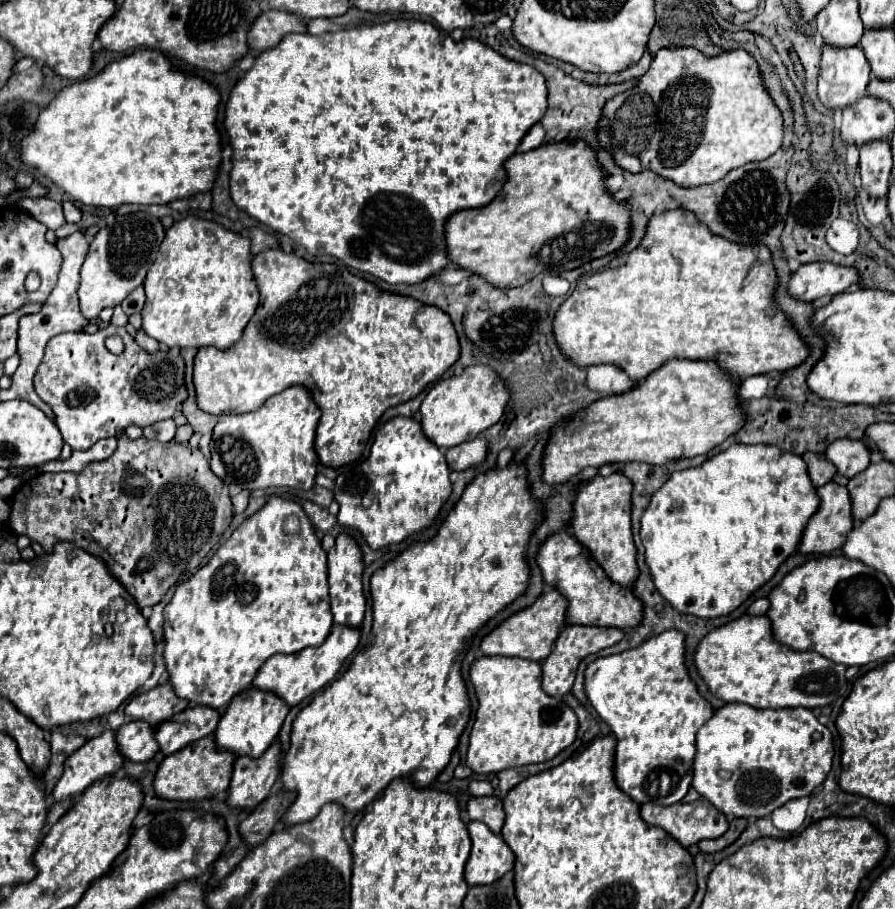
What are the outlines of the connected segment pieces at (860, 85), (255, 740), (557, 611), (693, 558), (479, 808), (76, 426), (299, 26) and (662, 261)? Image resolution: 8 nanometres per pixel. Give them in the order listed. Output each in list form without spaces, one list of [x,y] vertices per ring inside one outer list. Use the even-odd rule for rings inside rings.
[[[823,46],[817,94],[825,108],[831,108],[831,110],[841,108],[843,110],[843,108],[853,106],[853,102],[859,102],[865,96],[865,88],[867,88],[869,80],[871,80],[871,68],[859,46],[853,46],[853,48]]]
[[[245,688],[241,694],[237,694],[237,698],[233,698],[233,702],[229,702],[227,710],[221,716],[221,722],[213,734],[217,750],[227,750],[233,752],[235,756],[259,758],[275,740],[287,712],[289,712],[287,704],[275,694]]]
[[[549,590],[541,594],[531,606],[503,620],[491,634],[487,634],[481,640],[479,648],[485,656],[517,656],[539,662],[551,652],[551,646],[559,636],[559,628],[565,622],[565,610],[567,610],[567,600],[557,590]]]
[[[733,444],[729,446],[725,452],[719,452],[715,454],[713,458],[705,460],[701,466],[697,468],[687,468],[687,470],[681,470],[681,472],[675,472],[649,500],[649,506],[647,510],[643,512],[643,518],[641,518],[641,530],[639,530],[639,536],[641,536],[641,542],[645,546],[645,562],[647,562],[647,568],[651,572],[651,578],[653,578],[653,584],[657,586],[657,592],[661,592],[661,596],[675,608],[675,610],[681,610],[683,614],[693,614],[693,616],[699,616],[699,618],[717,618],[717,616],[725,616],[729,612],[733,612],[743,600],[747,600],[747,596],[757,590],[761,584],[765,584],[773,574],[775,570],[779,568],[779,564],[797,550],[799,546],[799,540],[801,540],[801,532],[805,528],[805,524],[809,522],[809,518],[815,514],[819,506],[819,500],[817,500],[817,494],[815,494],[815,488],[813,484],[809,482],[809,474],[807,474],[807,468],[805,468],[805,462],[801,456],[797,454],[791,454],[791,452],[783,452],[781,448],[777,446],[767,446],[767,444]]]
[[[475,796],[467,802],[467,814],[469,820],[485,822],[495,834],[501,832],[501,826],[505,822],[503,804],[497,796]]]
[[[109,324],[95,334],[67,332],[51,338],[35,374],[35,392],[53,408],[63,442],[73,450],[87,450],[101,438],[123,434],[131,424],[145,428],[173,418],[179,402],[187,398],[183,370],[185,364],[177,352],[147,354],[125,328]],[[109,336],[121,336],[125,344],[121,354],[105,348]]]
[[[269,10],[257,16],[257,20],[253,22],[249,30],[247,42],[251,50],[263,52],[279,44],[279,40],[289,32],[305,32],[305,22],[295,14],[281,12],[281,10]]]
[[[667,210],[661,214],[653,214],[651,220],[647,222],[645,228],[645,236],[639,242],[639,246],[629,252],[629,258],[625,264],[617,266],[617,268],[605,268],[599,270],[597,274],[587,274],[585,278],[585,292],[583,292],[583,280],[581,286],[557,308],[555,318],[553,318],[553,336],[555,342],[561,350],[561,354],[565,358],[569,358],[569,362],[587,368],[587,366],[597,366],[597,364],[613,364],[625,370],[625,374],[637,382],[641,378],[645,378],[645,374],[651,374],[653,370],[657,370],[661,366],[661,362],[671,360],[671,358],[687,358],[687,360],[713,360],[717,362],[717,366],[727,372],[733,378],[747,378],[747,376],[757,376],[757,374],[767,374],[767,372],[785,372],[797,364],[801,364],[809,350],[803,344],[803,340],[799,338],[799,334],[791,328],[791,324],[787,322],[785,314],[777,308],[777,304],[773,302],[773,290],[775,290],[775,270],[773,270],[773,262],[771,262],[771,252],[765,246],[741,246],[741,244],[733,244],[721,236],[713,236],[705,226],[701,226],[697,222],[697,218],[691,214],[687,214],[685,210]]]

